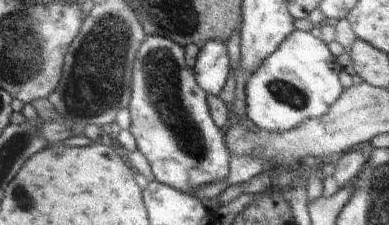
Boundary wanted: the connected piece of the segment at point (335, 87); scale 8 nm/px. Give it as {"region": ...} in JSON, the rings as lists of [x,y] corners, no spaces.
{"region":[[[293,30],[278,46],[277,49],[266,57],[259,68],[247,74],[245,85],[245,113],[257,128],[266,129],[268,132],[288,132],[307,118],[322,116],[334,104],[344,90],[339,82],[339,73],[343,67],[337,62],[327,44],[320,38],[313,37],[311,32]]]}

